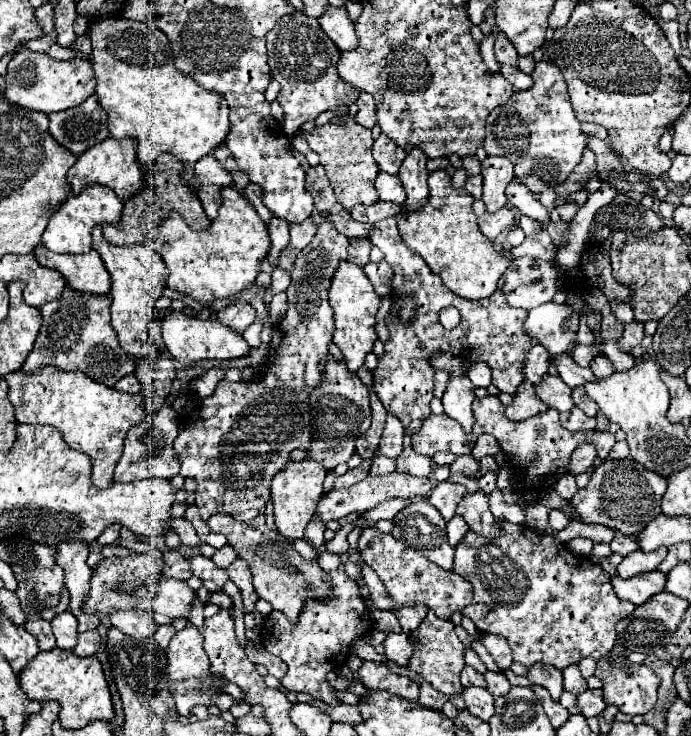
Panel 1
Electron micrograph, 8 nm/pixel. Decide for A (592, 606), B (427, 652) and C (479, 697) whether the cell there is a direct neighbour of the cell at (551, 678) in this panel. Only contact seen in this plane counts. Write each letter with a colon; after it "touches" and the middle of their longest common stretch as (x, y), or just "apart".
A: touches (546, 663)
B: apart
C: apart

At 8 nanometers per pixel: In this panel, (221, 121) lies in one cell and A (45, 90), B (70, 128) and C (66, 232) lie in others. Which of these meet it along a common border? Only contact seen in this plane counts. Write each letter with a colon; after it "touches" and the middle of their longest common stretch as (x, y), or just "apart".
A: touches (94, 75)
B: touches (106, 112)
C: apart

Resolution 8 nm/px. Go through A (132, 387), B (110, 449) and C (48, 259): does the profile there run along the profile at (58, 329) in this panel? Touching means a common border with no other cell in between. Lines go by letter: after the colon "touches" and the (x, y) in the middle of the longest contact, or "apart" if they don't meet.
A: touches (122, 377)
B: touches (69, 371)
C: touches (87, 292)

